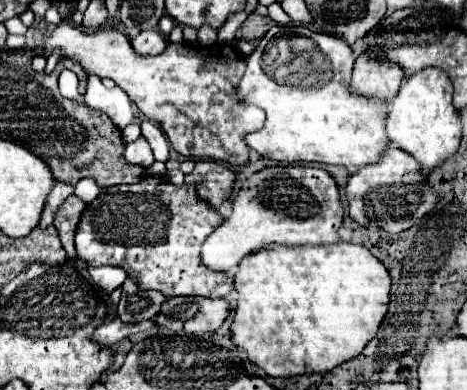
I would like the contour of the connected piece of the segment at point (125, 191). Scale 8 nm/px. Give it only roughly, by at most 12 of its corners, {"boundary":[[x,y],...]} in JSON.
{"boundary":[[145,175],[87,205],[77,257],[167,297],[227,297],[199,261],[225,219]]}

